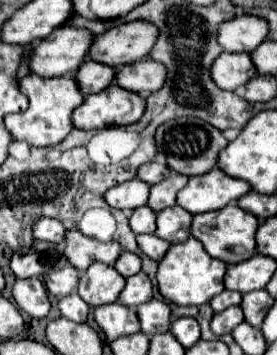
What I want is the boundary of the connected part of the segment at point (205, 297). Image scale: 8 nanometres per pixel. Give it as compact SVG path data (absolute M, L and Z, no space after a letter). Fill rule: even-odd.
M191 236L187 242L173 244L173 248L169 248L163 260L159 262L157 288L165 300L177 306L199 306L225 290L223 288L225 270L227 264L221 264L221 260L213 260L205 252L205 248L201 248L201 242Z

